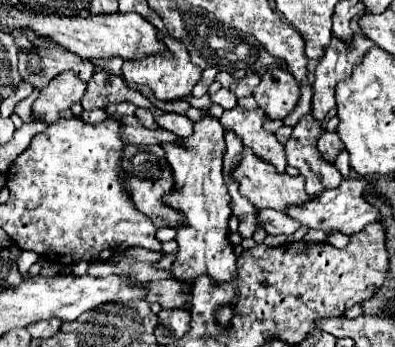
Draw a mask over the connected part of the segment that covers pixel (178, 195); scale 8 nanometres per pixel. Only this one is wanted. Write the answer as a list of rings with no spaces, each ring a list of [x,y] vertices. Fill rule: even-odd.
[[[202,115],[202,119],[194,123],[194,131],[190,137],[162,143],[162,149],[166,153],[166,161],[172,167],[174,179],[174,189],[172,193],[164,195],[164,203],[184,215],[180,225],[176,227],[174,237],[178,249],[170,267],[172,279],[182,283],[184,293],[190,293],[196,277],[200,275],[208,275],[216,285],[230,283],[236,275],[236,257],[228,241],[228,219],[232,211],[230,195],[226,191],[222,175],[222,159],[226,153],[224,127],[216,117]]]

